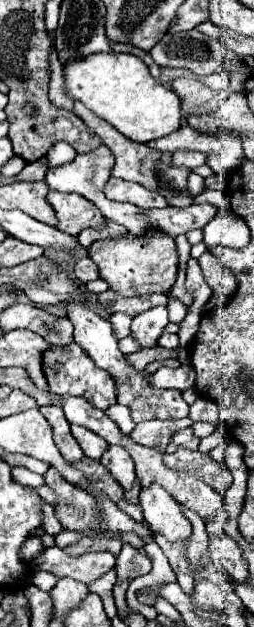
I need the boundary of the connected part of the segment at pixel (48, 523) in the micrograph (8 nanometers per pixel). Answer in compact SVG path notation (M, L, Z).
M42 501L42 510L44 513L42 521L44 531L46 531L46 533L50 533L50 535L58 535L58 533L62 531L62 523L58 521L58 517L56 517L54 513L54 508L50 504Z

